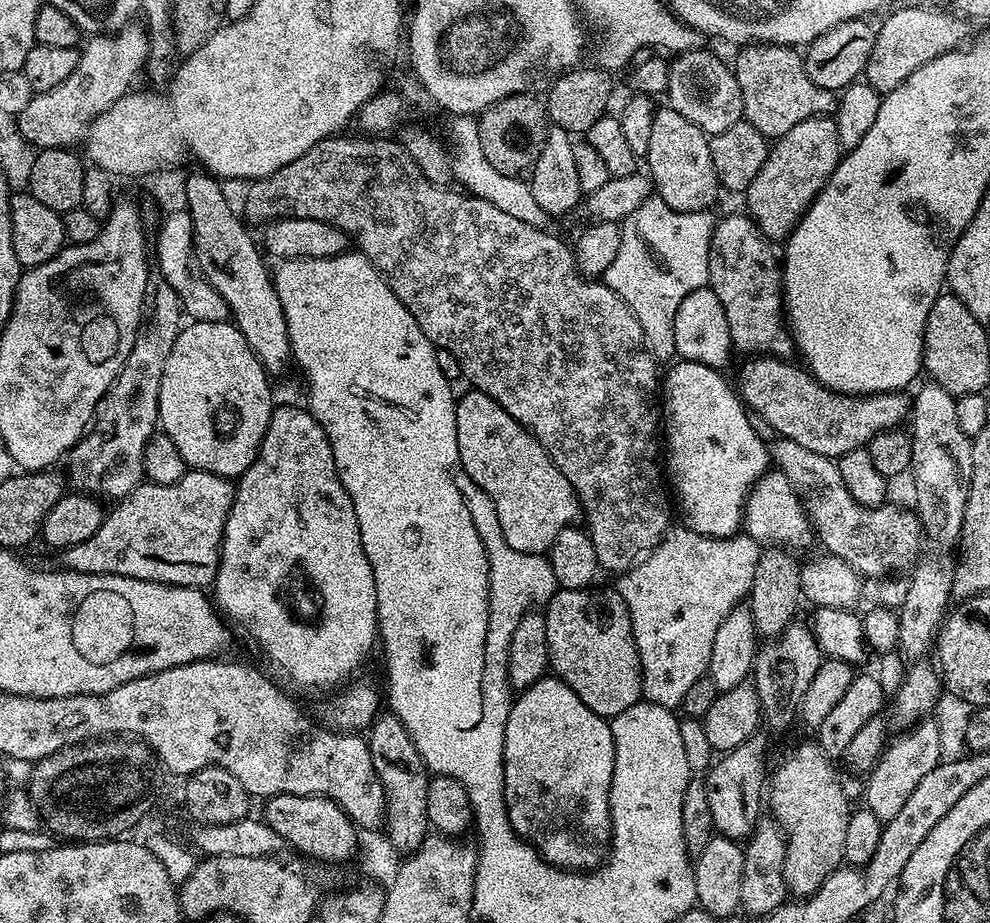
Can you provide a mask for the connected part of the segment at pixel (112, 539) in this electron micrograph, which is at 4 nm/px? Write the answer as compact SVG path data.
M188 470L173 484L142 482L131 496L123 497L117 503L120 505L105 515L102 526L98 526L98 530L94 530L86 542L78 542L78 546L63 549L63 567L70 572L129 576L146 582L207 589L216 578L216 566L220 563L220 547L224 541L224 527L233 495L234 484L229 477L209 472Z

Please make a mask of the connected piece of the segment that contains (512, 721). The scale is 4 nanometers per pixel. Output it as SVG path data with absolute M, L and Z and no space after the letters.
M546 674L513 699L504 727L504 801L516 835L528 841L547 864L573 872L600 867L612 838L612 811L608 803L613 778L611 723L594 714L559 676Z

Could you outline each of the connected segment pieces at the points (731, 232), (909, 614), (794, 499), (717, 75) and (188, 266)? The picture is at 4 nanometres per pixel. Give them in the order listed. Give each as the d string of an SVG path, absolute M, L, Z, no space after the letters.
M747 214L724 216L715 221L713 236L710 238L709 278L707 287L712 288L726 312L730 338L737 349L744 354L767 354L777 358L793 355L792 334L782 311L782 264L772 253L773 245L768 237L760 233L760 227Z
M931 382L925 384L925 388L917 394L916 400L914 396L910 404L910 425L912 424L910 477L912 476L913 482L916 483L914 511L920 518L926 543L911 569L912 580L907 581L905 600L898 607L900 618L898 652L904 656L916 656L912 658L923 657L920 655L927 648L929 651L954 600L952 583L957 565L954 549L960 543L960 531L964 525L972 477L972 437L962 434L962 426L958 426L956 397L942 390L942 386Z
M769 470L760 477L748 493L748 501L744 504L743 531L761 544L761 546L783 545L785 549L804 548L814 540L814 529L804 511L804 501L800 493L779 470Z
M685 50L671 61L672 81L666 93L667 107L678 110L682 118L690 118L709 138L730 130L730 126L744 119L742 90L731 67L728 68L712 52Z
M187 210L174 212L163 217L164 221L160 224L160 229L154 236L154 264L158 267L158 274L174 286L174 290L180 295L180 302L185 313L189 312L192 320L202 322L222 322L228 320L230 313L226 298L218 294L212 285L204 279L203 275L198 274L194 267L194 245L192 243L192 216Z

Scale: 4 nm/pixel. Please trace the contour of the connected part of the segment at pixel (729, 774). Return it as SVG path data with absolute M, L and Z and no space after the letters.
M757 732L747 739L742 745L734 750L723 753L719 760L709 772L704 780L706 794L709 796L710 813L713 815L713 826L715 831L721 836L726 836L730 840L737 842L747 841L756 829L758 821L761 819L760 804L762 808L762 797L766 792L766 768L764 772L764 756L766 754L766 740L763 733Z

